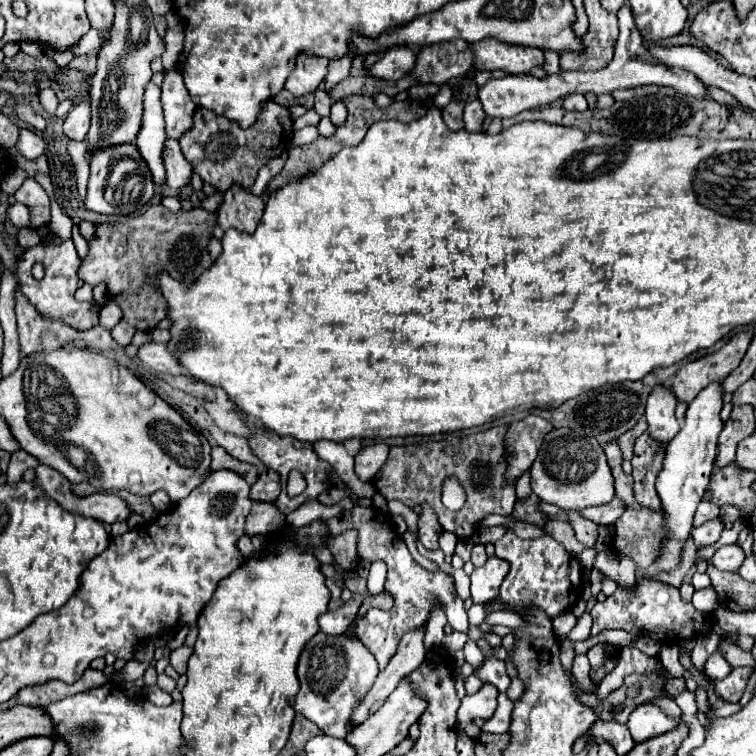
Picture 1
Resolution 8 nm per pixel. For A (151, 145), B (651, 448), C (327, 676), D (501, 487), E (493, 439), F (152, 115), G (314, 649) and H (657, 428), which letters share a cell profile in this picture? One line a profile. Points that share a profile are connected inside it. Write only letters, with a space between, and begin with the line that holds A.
A F
B
C G
D E
H

